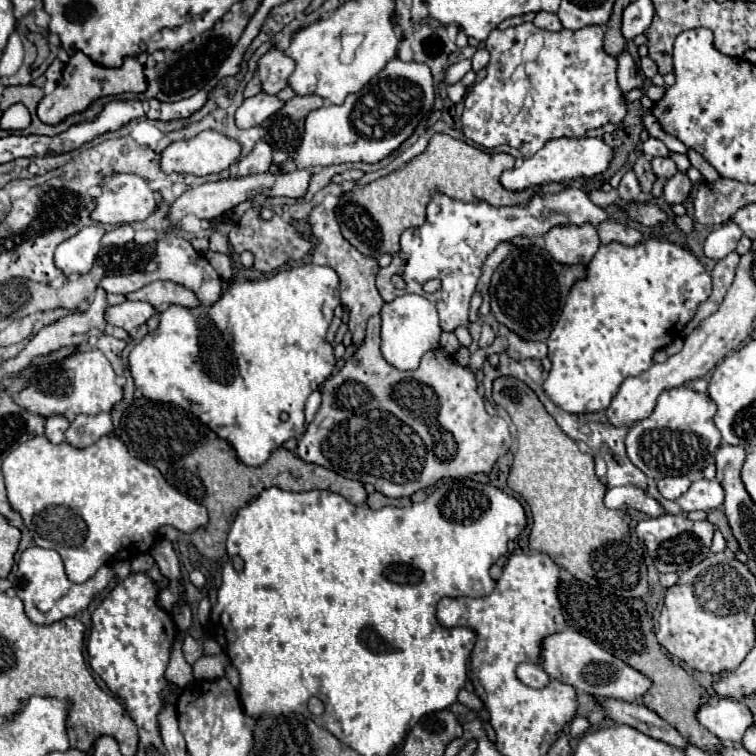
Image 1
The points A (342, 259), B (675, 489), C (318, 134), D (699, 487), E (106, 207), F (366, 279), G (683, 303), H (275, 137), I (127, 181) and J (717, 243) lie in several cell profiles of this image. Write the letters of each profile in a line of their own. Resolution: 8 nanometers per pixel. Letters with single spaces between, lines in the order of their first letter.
A F
B
C
D
E I
G
H
J

